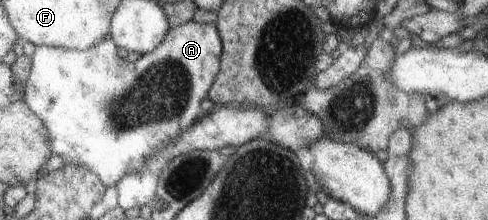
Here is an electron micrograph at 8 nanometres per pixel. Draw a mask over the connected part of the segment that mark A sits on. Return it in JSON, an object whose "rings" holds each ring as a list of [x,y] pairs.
{"rings":[[[200,17],[168,29],[164,39],[134,63],[120,59],[116,49],[108,36],[84,50],[36,45],[29,57],[28,76],[21,90],[21,101],[38,117],[48,135],[50,156],[58,157],[62,167],[84,167],[105,187],[116,183],[126,173],[138,171],[146,155],[160,153],[168,143],[174,143],[190,123],[199,119],[200,102],[206,98],[218,74],[223,54],[213,23]]]}

